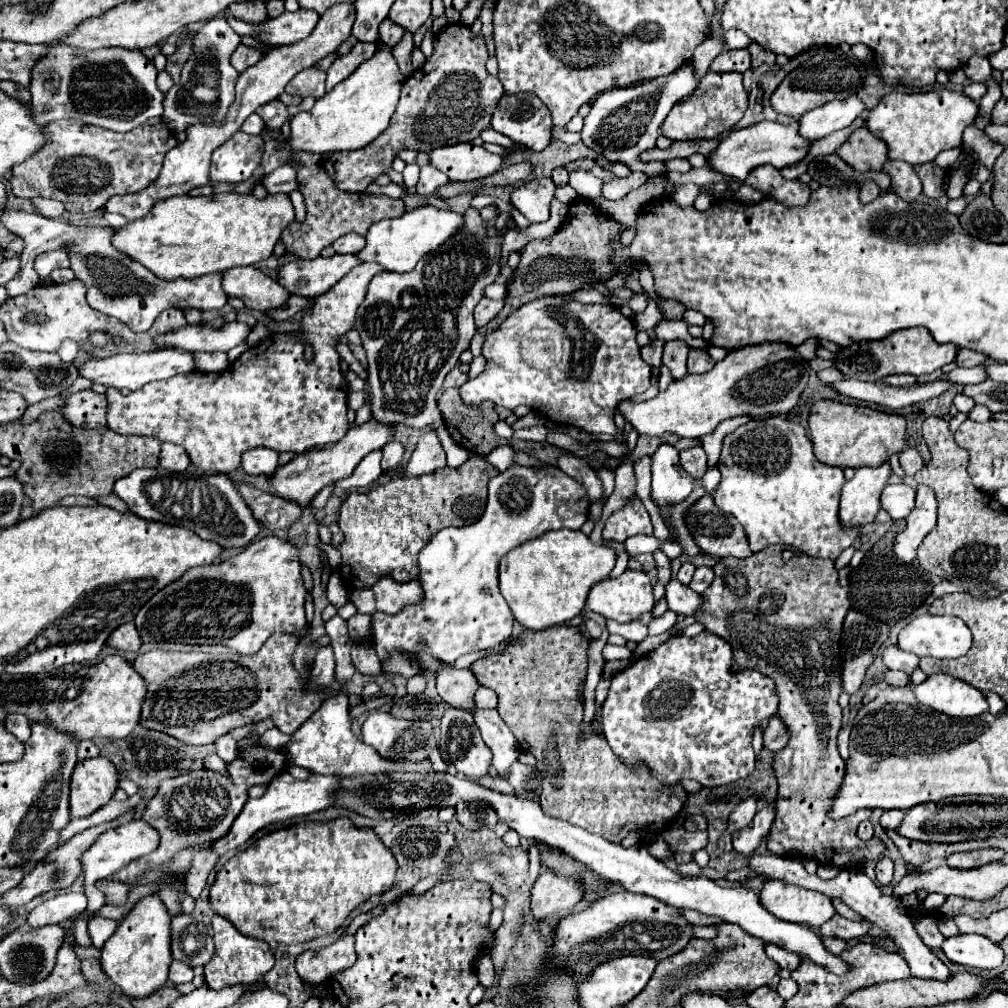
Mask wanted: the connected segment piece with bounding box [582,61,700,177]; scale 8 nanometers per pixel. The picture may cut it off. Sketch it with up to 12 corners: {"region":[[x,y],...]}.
{"region":[[694,63],[600,93],[582,141],[612,163],[640,161],[676,101],[698,87]]}

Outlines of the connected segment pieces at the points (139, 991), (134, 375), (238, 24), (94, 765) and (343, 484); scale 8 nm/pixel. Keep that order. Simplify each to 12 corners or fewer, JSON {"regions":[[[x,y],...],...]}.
{"regions":[[[148,895],[100,965],[126,997],[166,985],[170,919]],[[186,351],[116,353],[78,367],[94,383],[136,391],[196,371]],[[284,11],[262,25],[232,15],[226,21],[238,35],[274,47],[306,39],[316,27],[316,11]],[[106,757],[78,761],[72,775],[72,817],[104,807],[118,787]],[[380,451],[358,463],[348,479],[336,483],[334,495],[348,487],[366,487],[382,475]]]}

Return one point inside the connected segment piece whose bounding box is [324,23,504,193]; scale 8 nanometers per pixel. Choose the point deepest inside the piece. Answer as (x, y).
(450, 100)

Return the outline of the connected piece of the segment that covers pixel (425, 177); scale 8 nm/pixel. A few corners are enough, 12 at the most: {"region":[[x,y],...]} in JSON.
{"region":[[434,167],[420,169],[416,193],[422,197],[434,195],[448,177]]}

